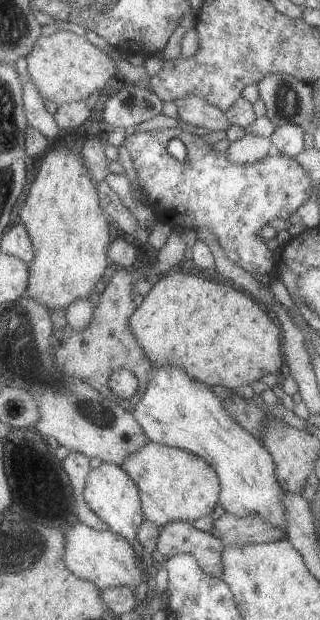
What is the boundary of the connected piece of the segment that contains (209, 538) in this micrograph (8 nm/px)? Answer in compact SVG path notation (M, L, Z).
M173 521L163 526L159 537L159 550L168 560L180 554L190 554L205 575L220 579L224 575L223 554L225 544L213 533L195 529L191 522Z

